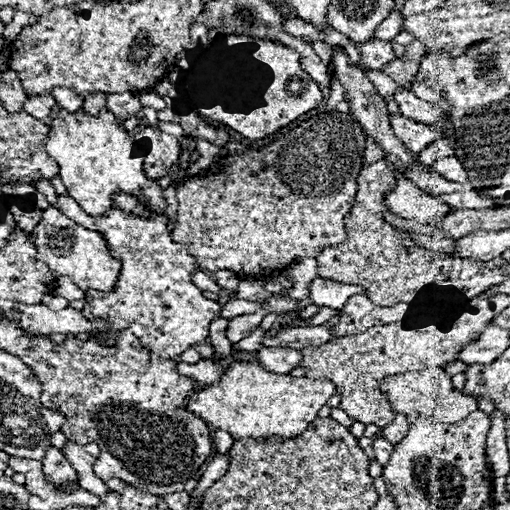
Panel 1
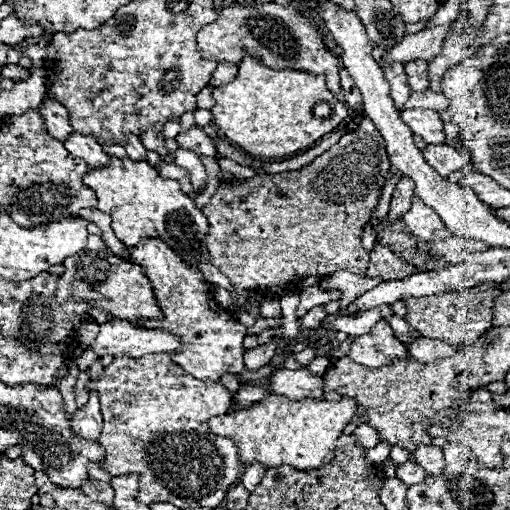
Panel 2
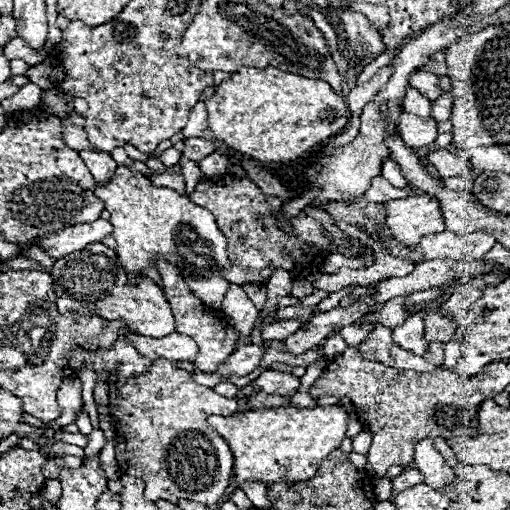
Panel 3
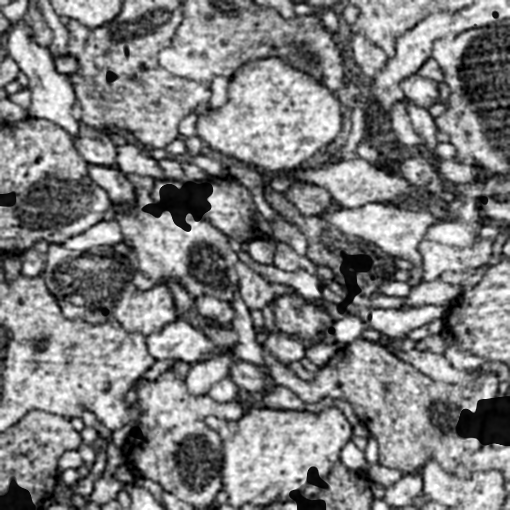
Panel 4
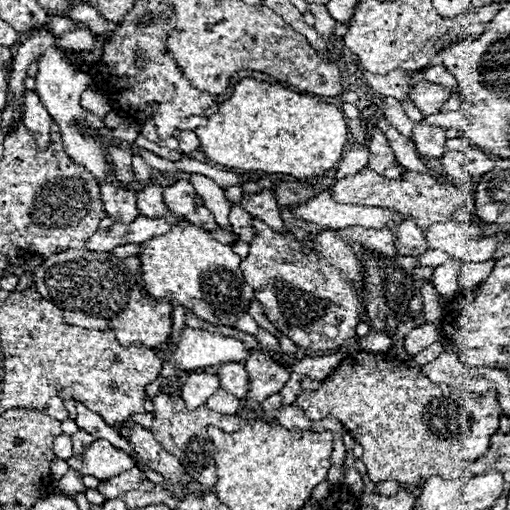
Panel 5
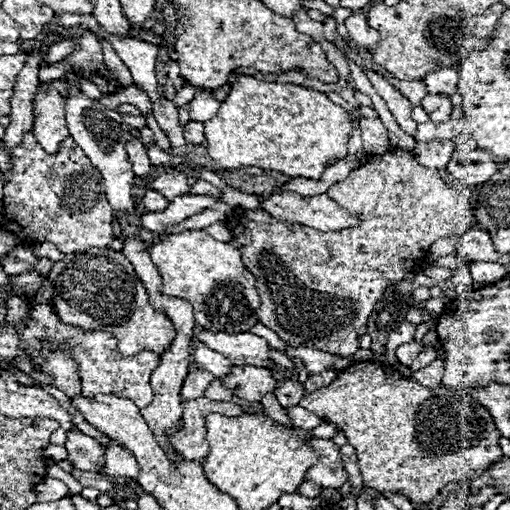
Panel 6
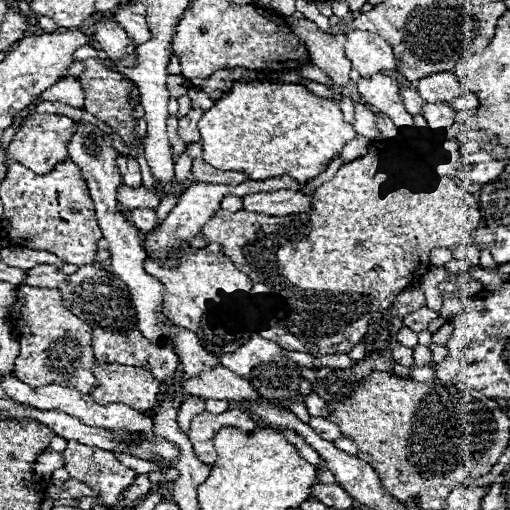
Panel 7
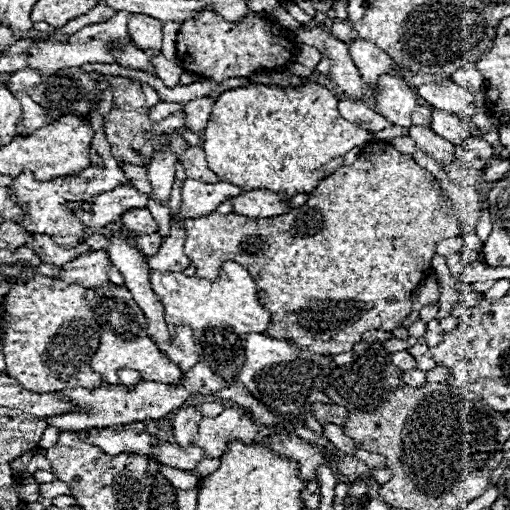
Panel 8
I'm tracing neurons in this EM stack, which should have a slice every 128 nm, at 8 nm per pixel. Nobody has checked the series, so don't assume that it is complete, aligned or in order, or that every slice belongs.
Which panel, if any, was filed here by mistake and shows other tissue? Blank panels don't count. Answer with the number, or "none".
none

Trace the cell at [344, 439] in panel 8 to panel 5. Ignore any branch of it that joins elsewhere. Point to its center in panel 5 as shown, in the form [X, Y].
[291, 416]

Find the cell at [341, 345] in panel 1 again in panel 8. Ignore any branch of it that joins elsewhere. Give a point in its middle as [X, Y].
[441, 446]

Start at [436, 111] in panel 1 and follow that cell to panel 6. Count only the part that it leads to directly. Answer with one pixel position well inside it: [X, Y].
[398, 104]

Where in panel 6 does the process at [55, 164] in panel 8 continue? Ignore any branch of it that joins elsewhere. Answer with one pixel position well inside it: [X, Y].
[51, 129]

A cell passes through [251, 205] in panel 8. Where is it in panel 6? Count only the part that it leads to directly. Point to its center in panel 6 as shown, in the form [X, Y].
[322, 213]

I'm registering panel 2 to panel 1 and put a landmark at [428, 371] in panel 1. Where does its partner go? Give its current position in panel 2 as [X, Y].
[458, 388]

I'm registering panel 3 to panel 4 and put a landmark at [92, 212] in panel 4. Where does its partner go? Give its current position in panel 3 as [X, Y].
[92, 213]

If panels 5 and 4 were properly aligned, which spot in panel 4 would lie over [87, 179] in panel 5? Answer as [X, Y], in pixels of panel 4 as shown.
[85, 181]

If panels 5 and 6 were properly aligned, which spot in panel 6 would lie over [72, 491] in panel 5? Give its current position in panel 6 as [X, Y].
[67, 487]

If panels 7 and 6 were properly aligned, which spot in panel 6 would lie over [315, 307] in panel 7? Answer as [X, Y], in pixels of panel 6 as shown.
[319, 311]

